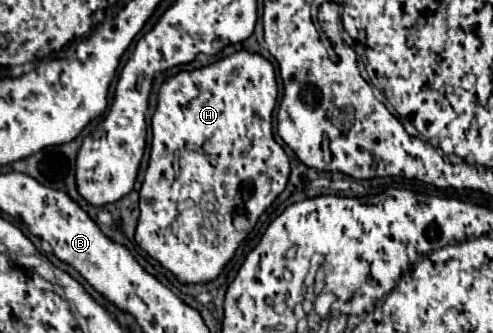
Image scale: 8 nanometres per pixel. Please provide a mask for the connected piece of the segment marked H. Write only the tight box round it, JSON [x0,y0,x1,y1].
[135,50,289,284]

